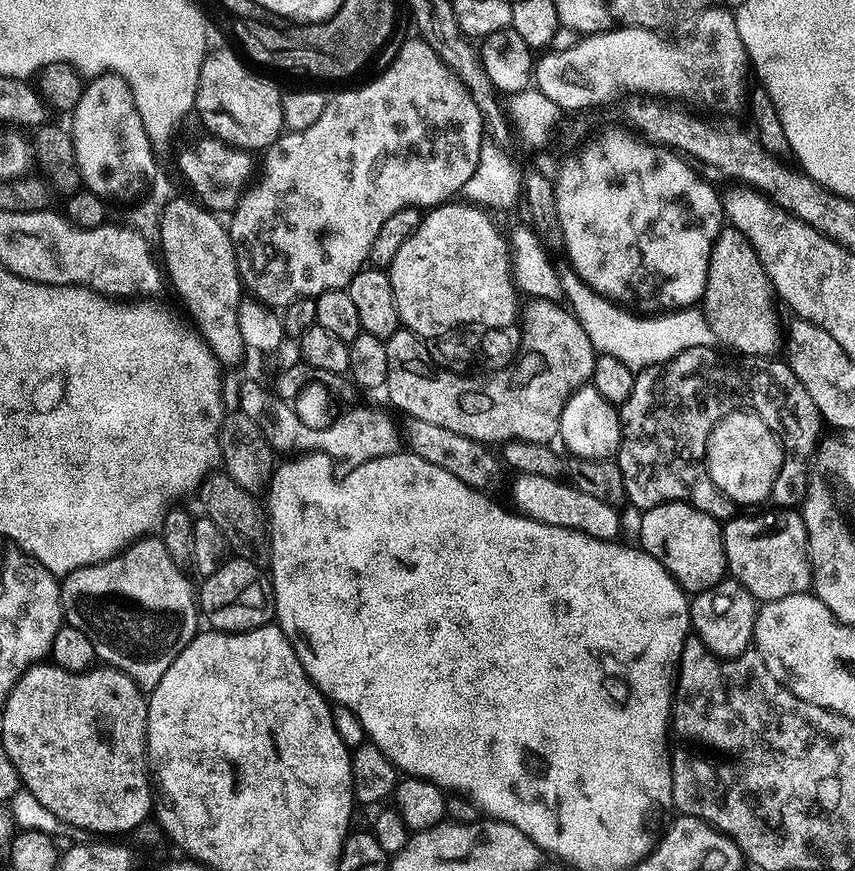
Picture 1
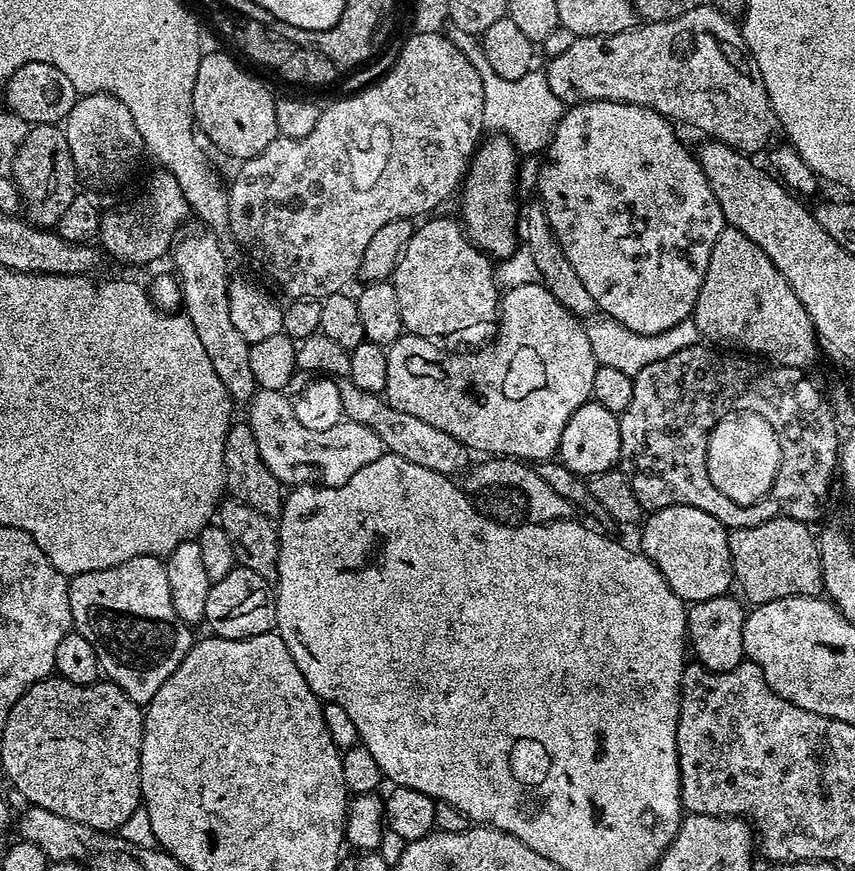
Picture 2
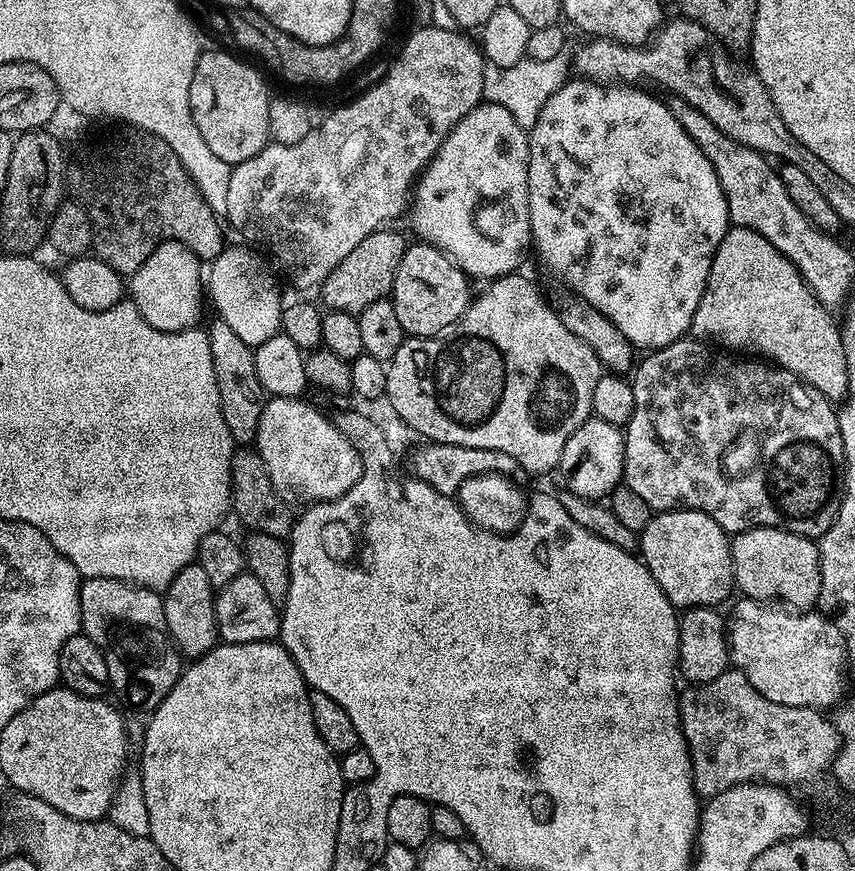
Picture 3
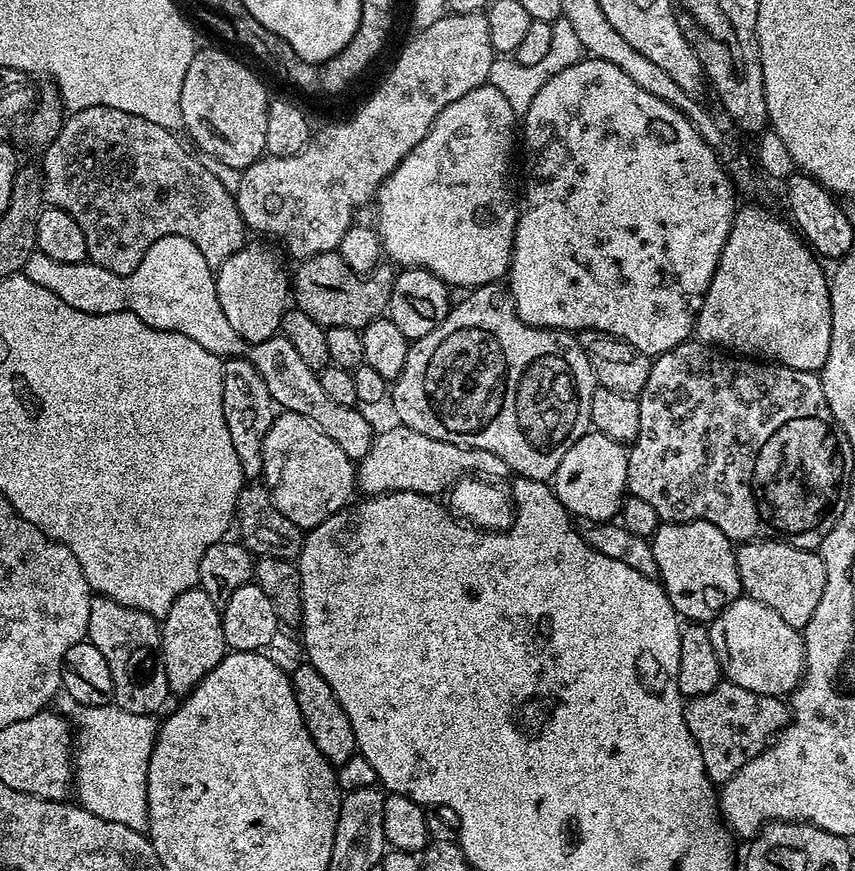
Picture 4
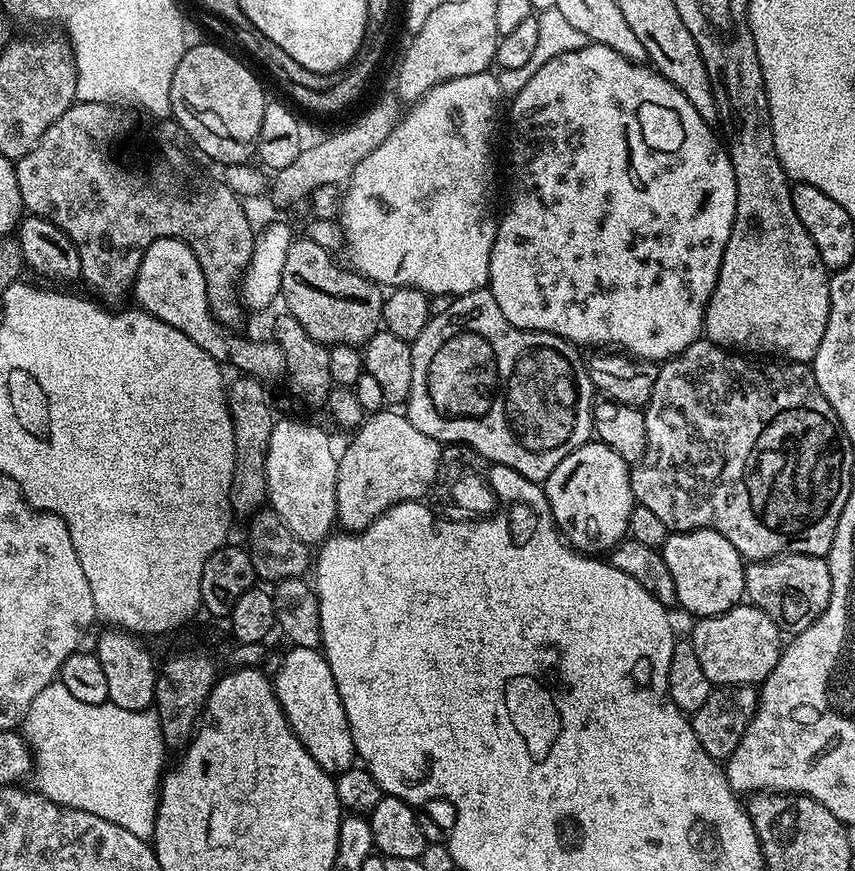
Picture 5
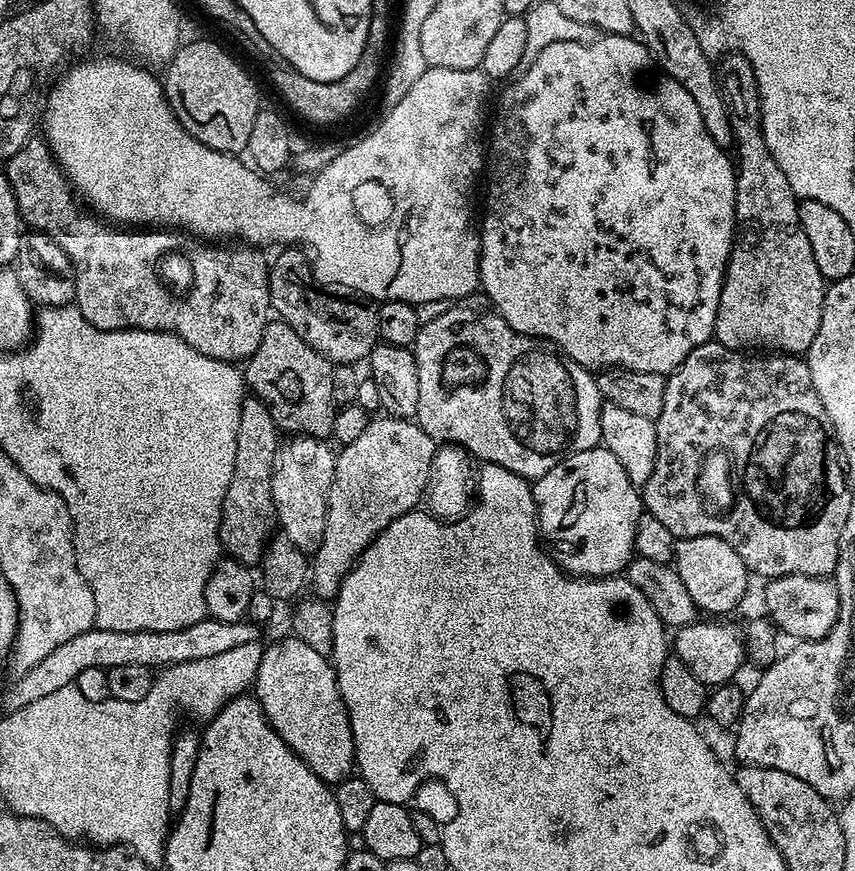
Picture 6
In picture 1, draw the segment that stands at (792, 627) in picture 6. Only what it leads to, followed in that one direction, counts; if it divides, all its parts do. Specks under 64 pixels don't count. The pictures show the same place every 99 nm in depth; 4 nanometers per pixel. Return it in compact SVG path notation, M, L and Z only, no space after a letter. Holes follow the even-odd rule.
M771 510L761 516L740 516L723 525L724 553L731 579L737 580L757 602L781 600L812 587L808 535L804 517L796 510Z

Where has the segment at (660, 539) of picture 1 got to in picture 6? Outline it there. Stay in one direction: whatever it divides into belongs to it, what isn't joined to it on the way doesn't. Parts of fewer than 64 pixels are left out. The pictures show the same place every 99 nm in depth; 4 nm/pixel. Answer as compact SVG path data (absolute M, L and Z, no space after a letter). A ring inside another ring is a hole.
M716 536L680 540L676 546L674 567L678 578L682 578L686 585L686 594L690 594L701 613L732 612L748 592L750 573L747 566L725 540L720 540Z

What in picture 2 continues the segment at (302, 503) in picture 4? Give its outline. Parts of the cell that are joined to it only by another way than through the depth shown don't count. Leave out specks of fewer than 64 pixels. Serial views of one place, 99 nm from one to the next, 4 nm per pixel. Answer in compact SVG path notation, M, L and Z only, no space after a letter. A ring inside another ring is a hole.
M260 388L247 401L246 408L246 422L254 430L262 460L266 462L270 474L274 474L274 478L278 478L284 486L299 485L305 479L304 471L316 468L321 485L337 488L350 482L362 466L374 462L386 452L378 434L358 422L340 418L326 430L312 427L292 409L291 399L283 391Z

